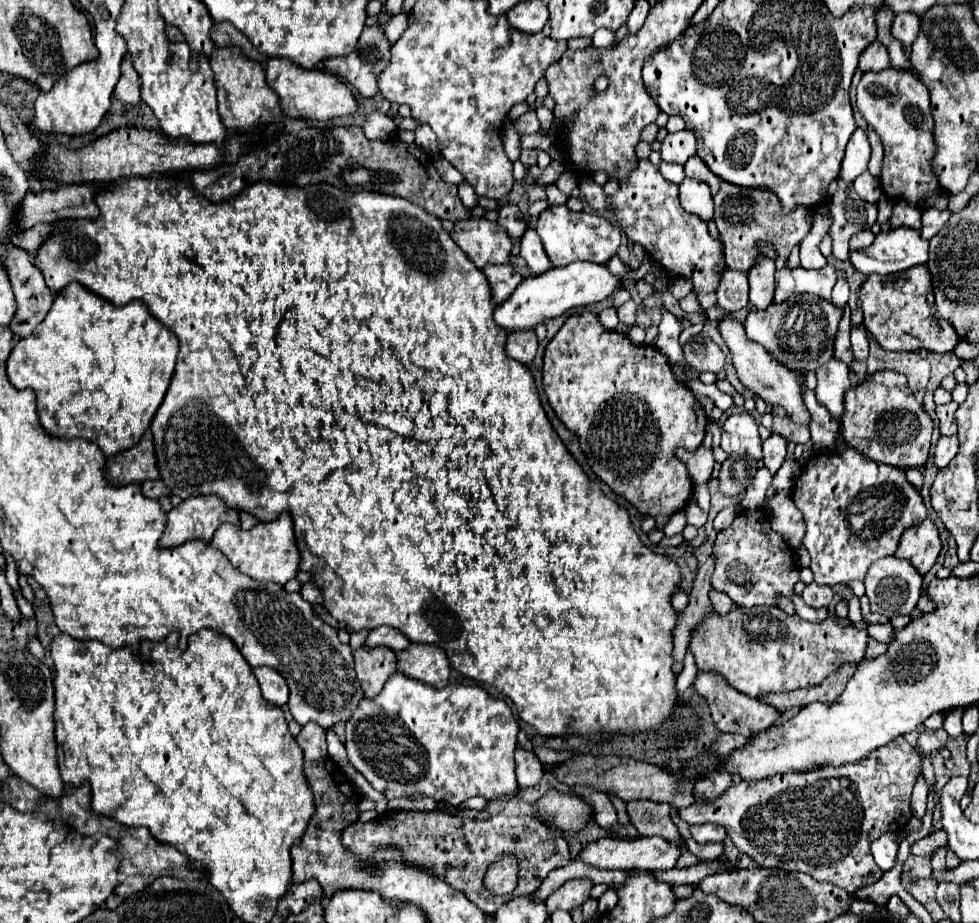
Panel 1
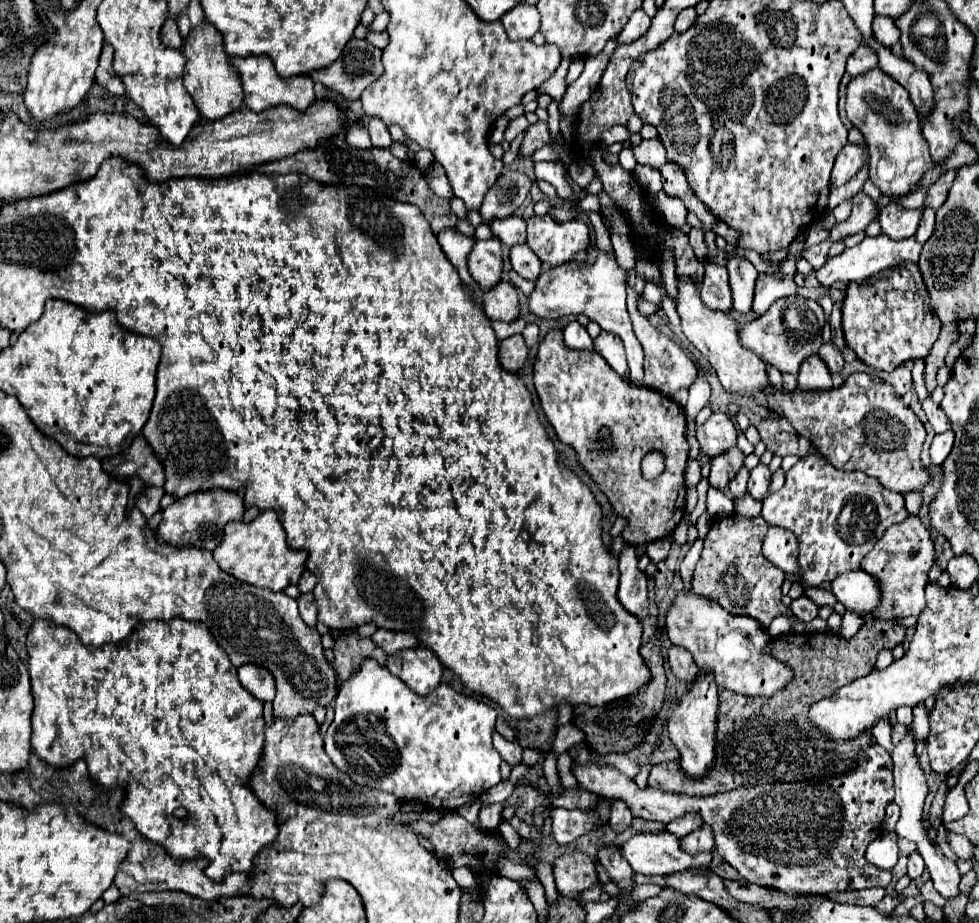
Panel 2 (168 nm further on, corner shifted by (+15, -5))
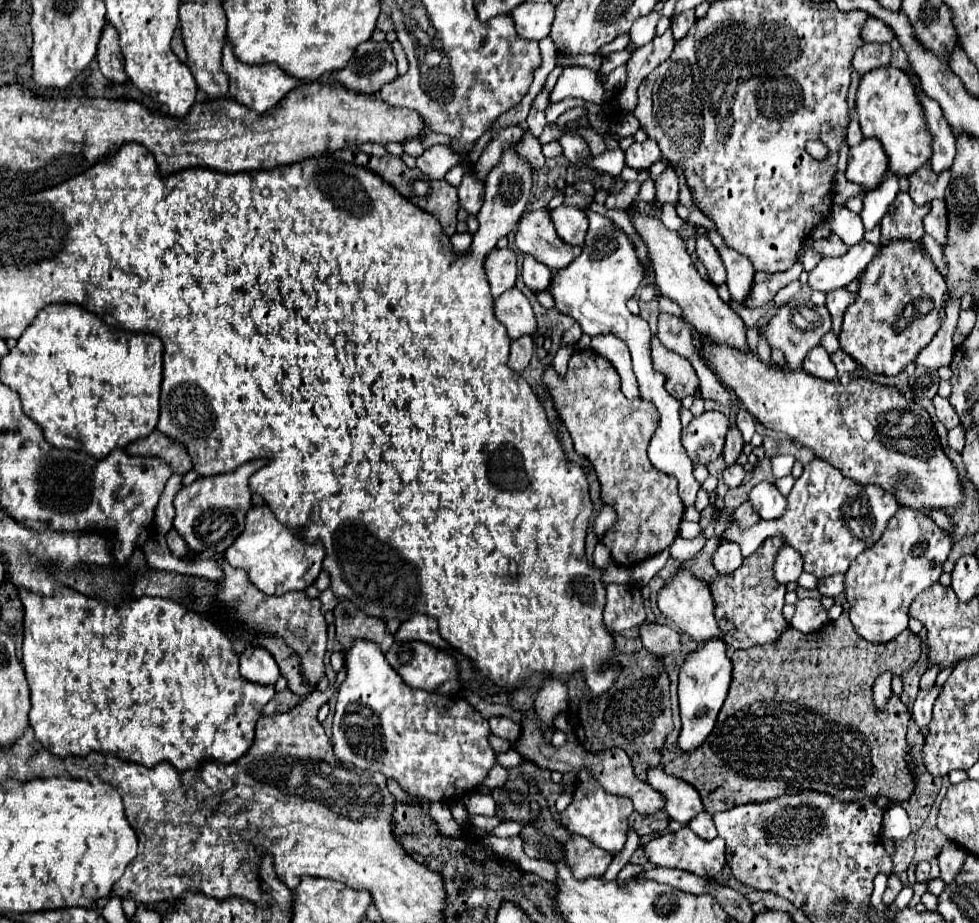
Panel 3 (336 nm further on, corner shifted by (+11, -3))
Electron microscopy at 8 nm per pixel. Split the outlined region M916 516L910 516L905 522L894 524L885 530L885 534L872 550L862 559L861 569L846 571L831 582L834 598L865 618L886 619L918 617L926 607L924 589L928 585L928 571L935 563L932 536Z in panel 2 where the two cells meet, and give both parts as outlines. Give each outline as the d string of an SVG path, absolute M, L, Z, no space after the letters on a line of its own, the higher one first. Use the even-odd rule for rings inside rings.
M916 516L907 517L905 522L888 527L872 550L865 554L861 570L878 579L881 591L880 604L871 613L872 618L892 622L904 617L920 618L926 607L924 589L928 585L927 573L935 563L934 541L928 529Z
M859 569L846 571L831 582L834 598L844 605L845 609L870 618L881 600L878 579Z

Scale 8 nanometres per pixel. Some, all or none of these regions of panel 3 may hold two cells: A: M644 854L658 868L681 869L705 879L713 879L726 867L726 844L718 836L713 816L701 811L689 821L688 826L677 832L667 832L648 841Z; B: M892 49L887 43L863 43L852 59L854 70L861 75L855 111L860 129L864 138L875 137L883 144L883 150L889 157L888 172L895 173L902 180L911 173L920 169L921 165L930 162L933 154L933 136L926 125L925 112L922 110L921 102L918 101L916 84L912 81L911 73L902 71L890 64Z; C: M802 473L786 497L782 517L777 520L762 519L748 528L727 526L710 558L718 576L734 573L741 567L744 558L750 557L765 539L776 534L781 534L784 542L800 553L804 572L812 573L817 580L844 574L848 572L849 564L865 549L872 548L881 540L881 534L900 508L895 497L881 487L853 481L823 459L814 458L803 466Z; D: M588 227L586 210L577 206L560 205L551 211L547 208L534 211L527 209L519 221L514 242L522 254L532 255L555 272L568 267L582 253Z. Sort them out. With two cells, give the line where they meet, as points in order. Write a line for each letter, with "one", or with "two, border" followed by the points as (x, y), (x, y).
A: two, border (688, 825), (701, 837), (710, 839), (718, 836)
B: two, border (889, 64), (873, 68), (861, 76)
C: two, border (721, 542), (733, 541), (740, 549), (743, 558)
D: two, border (550, 211), (549, 216), (556, 233), (566, 243), (581, 246)

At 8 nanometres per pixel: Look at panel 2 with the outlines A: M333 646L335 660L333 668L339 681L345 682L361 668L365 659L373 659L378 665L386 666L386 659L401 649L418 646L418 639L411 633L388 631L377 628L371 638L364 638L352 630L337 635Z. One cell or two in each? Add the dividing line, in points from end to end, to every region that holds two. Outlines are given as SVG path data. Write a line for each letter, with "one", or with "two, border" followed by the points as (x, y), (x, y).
A: two, border (369, 638), (379, 647), (388, 655)

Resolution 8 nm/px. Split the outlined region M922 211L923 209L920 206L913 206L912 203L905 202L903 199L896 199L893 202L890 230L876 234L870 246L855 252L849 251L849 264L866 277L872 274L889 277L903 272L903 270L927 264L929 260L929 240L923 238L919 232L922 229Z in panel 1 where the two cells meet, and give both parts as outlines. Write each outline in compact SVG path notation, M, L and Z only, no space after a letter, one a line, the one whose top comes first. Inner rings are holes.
M896 199L893 202L893 213L890 218L891 228L906 226L920 231L922 211L920 206L913 206L912 203L905 202L903 199Z
M906 226L891 228L887 232L876 234L872 244L862 250L849 251L849 261L855 270L868 277L872 274L891 276L915 266L925 265L929 260L929 240L921 236L919 230Z

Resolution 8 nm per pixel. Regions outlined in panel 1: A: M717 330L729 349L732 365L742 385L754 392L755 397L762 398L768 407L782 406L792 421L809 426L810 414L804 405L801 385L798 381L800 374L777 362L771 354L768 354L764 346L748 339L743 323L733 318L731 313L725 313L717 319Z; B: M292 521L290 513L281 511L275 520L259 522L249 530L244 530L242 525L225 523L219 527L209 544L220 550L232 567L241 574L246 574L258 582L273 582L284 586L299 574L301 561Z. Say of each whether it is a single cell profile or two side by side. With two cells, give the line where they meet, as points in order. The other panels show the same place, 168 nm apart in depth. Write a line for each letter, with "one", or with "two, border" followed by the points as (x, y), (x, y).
A: one
B: one

